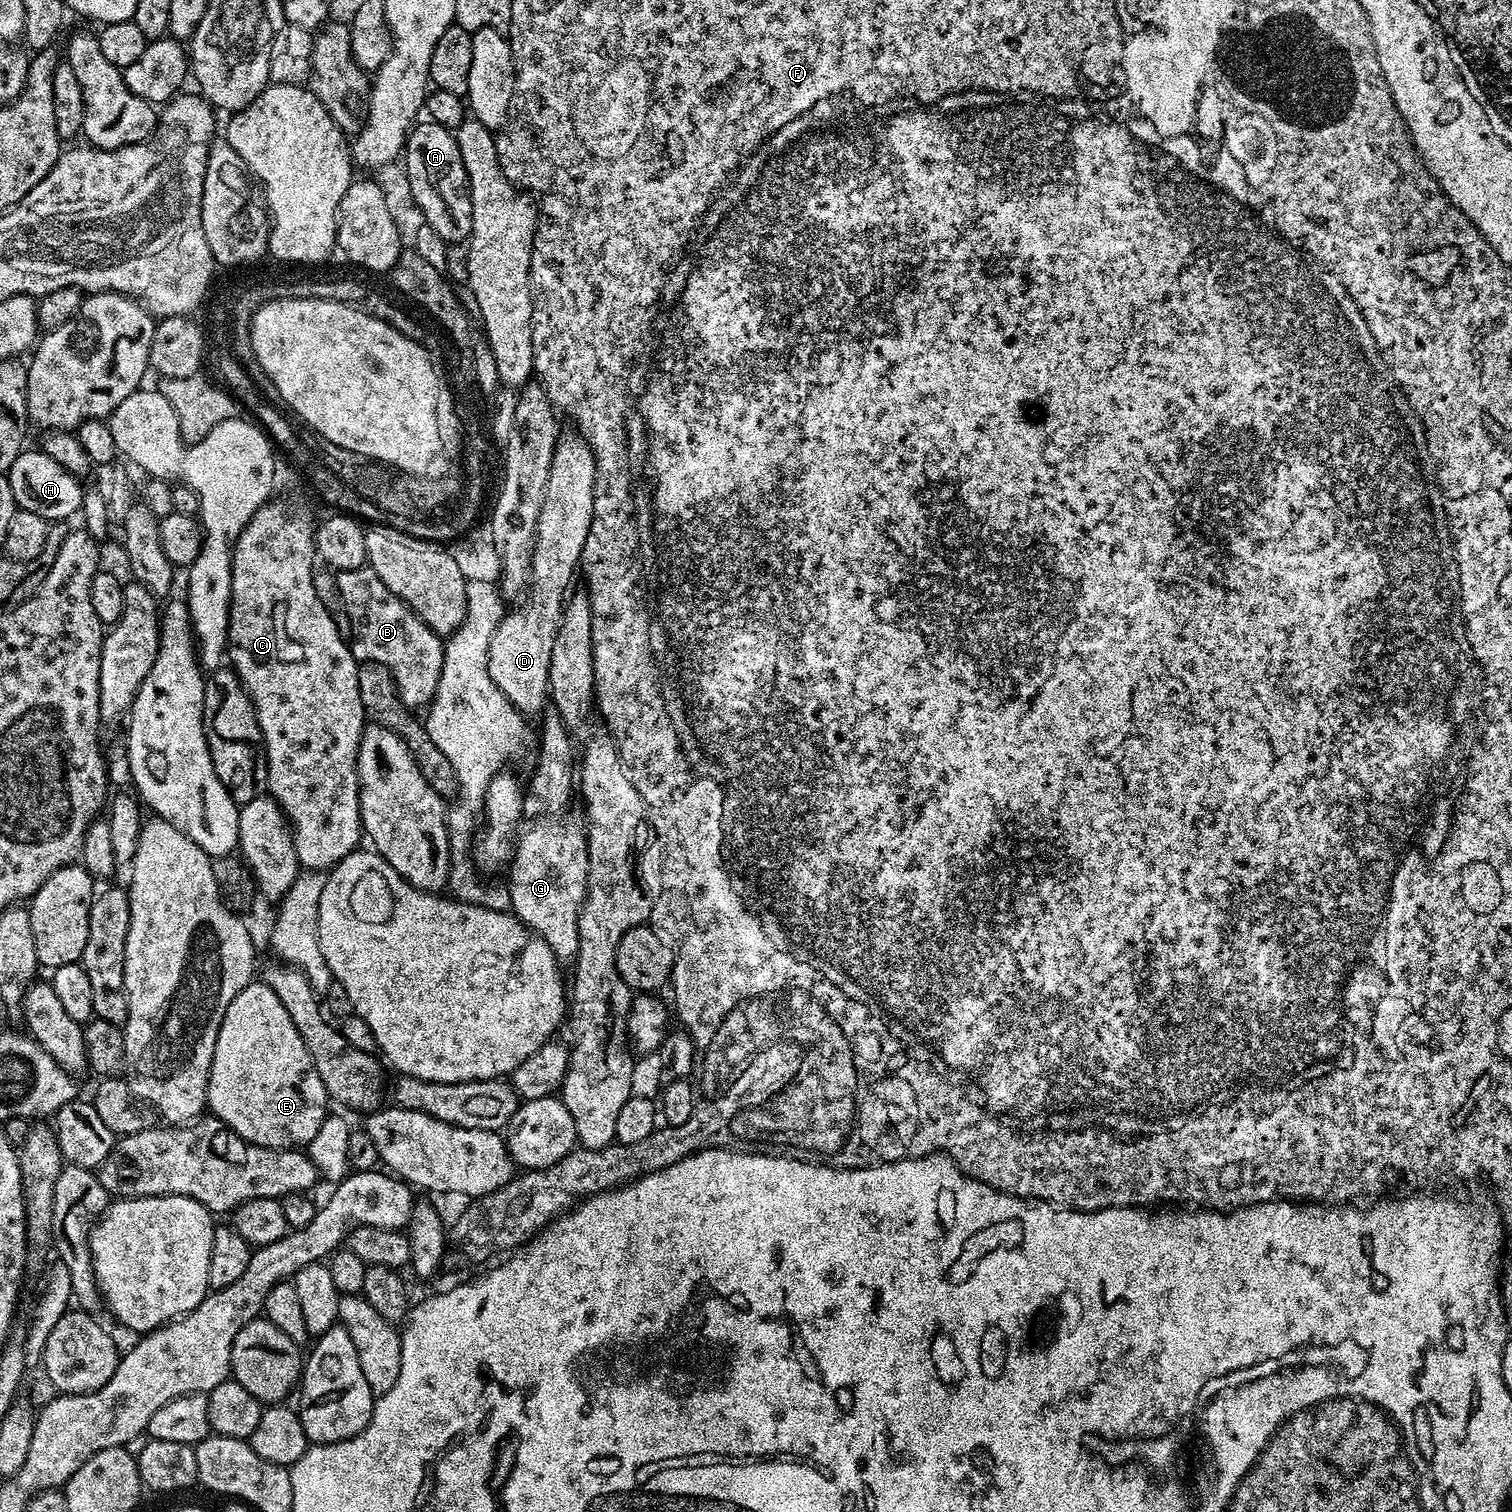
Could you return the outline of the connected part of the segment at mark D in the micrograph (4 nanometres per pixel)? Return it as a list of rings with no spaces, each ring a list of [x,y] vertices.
[[[561,435],[556,442],[554,458],[550,462],[550,478],[546,482],[544,505],[538,514],[538,530],[536,545],[532,551],[532,578],[530,587],[522,602],[513,610],[505,611],[494,630],[494,638],[490,638],[488,651],[488,669],[490,678],[494,678],[494,686],[506,694],[506,698],[514,707],[523,712],[525,717],[543,713],[549,703],[548,675],[550,674],[550,656],[553,649],[555,631],[558,630],[560,613],[565,606],[566,593],[573,583],[572,575],[577,575],[580,567],[580,555],[586,546],[586,538],[592,525],[594,510],[594,482],[596,481],[596,459],[592,448],[583,435]]]

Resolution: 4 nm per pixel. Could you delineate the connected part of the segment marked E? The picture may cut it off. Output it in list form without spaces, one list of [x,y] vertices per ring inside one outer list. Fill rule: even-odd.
[[[253,982],[238,990],[238,994],[234,994],[234,1002],[226,1006],[218,1038],[214,1042],[214,1058],[208,1075],[207,1107],[211,1115],[246,1142],[267,1148],[296,1150],[307,1146],[314,1134],[318,1134],[325,1116],[329,1115],[328,1104],[330,1097],[326,1086],[322,1086],[322,1078],[318,1078],[310,1050],[306,1050],[306,1042],[302,1042],[298,1026],[290,1022],[290,1014],[286,1014],[282,998],[278,998],[278,994],[274,994],[274,990],[263,982]]]

